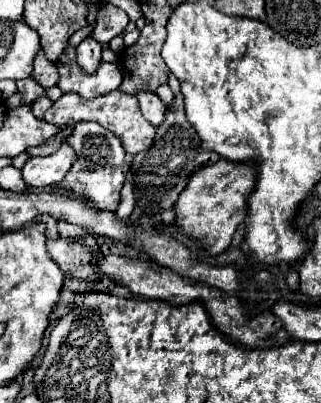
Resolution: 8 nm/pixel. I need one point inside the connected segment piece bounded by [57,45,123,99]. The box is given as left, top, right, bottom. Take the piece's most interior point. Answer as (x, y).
(73, 79)

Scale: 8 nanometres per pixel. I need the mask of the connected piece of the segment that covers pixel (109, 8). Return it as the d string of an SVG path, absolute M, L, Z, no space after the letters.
M103 3L101 11L97 13L93 39L97 39L99 43L109 43L117 33L121 33L121 29L127 27L127 23L129 23L129 17L125 11L121 11L111 3Z

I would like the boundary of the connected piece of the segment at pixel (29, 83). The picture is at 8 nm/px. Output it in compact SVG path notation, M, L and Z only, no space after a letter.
M33 77L19 79L19 81L17 81L17 89L23 93L23 103L27 103L27 105L31 105L37 97L45 95L45 89L43 89Z

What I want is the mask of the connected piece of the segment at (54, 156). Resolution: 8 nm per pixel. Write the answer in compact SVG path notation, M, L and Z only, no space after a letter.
M65 141L59 149L47 157L31 157L23 171L23 179L31 187L55 187L57 181L63 181L71 165L75 163L75 151Z

